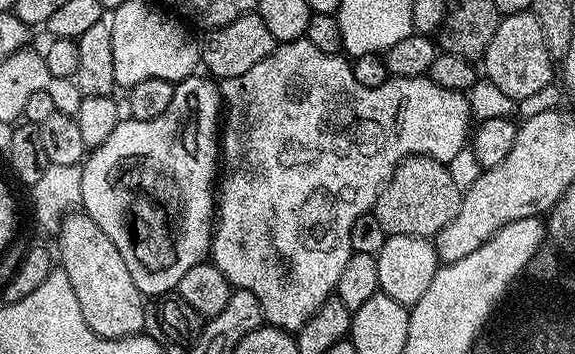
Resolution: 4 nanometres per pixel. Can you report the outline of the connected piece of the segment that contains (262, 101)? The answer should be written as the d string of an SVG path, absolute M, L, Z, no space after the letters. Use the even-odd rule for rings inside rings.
M297 38L293 42L282 42L255 68L243 72L243 76L231 76L220 79L219 89L223 103L223 125L219 130L219 181L215 186L215 225L211 230L211 261L214 266L227 276L230 287L246 290L259 300L263 308L265 322L270 326L277 326L280 330L296 332L317 314L317 310L324 302L334 297L339 276L343 276L343 268L347 268L347 260L352 256L351 226L359 216L370 213L377 203L377 197L383 188L393 179L397 165L407 158L422 154L440 162L449 163L459 156L459 152L466 149L471 138L471 113L468 97L460 90L443 88L429 77L399 78L390 77L379 88L363 88L359 80L355 80L355 72L348 57L341 54L319 52L315 44L308 40Z

